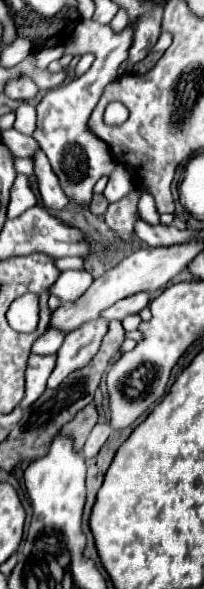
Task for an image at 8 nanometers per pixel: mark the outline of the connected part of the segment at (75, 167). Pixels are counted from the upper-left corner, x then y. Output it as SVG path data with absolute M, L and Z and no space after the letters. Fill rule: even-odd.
M83 20L73 38L64 45L64 55L72 53L91 52L95 54L93 66L79 78L73 78L67 84L51 88L41 102L37 104L37 130L33 138L39 142L41 150L49 158L53 172L61 180L61 188L71 198L73 204L83 206L93 198L93 186L103 174L111 174L115 168L115 160L111 158L109 146L95 138L87 130L87 120L91 110L97 106L105 86L117 78L117 68L127 60L127 50L131 46L131 26L127 26L121 34L115 34L111 26L101 26L93 20Z

